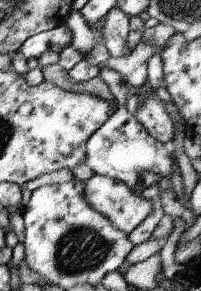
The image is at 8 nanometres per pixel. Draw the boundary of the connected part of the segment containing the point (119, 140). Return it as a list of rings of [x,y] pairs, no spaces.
[[[124,106],[117,108],[107,124],[88,140],[86,155],[85,163],[96,175],[123,182],[136,194],[158,184],[162,178],[172,176],[175,171],[172,142],[163,143],[148,134],[139,119],[132,116]]]

